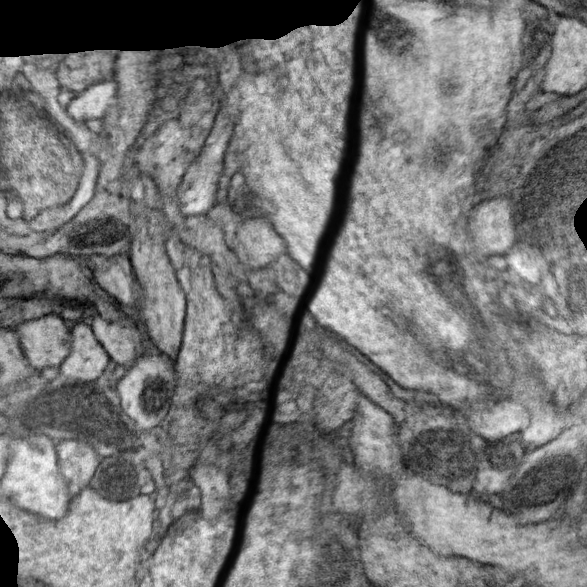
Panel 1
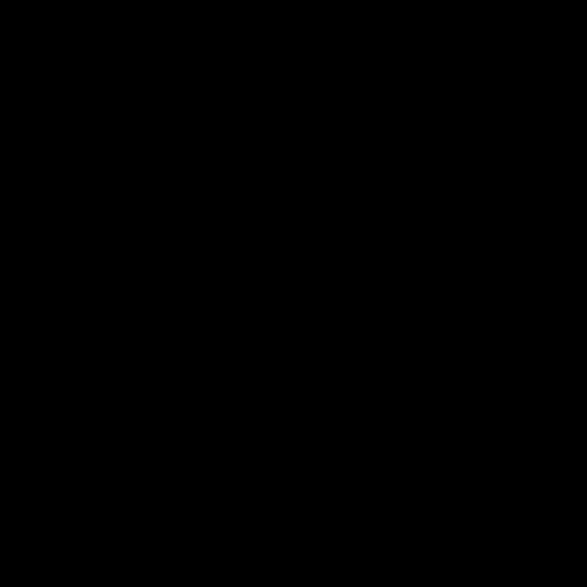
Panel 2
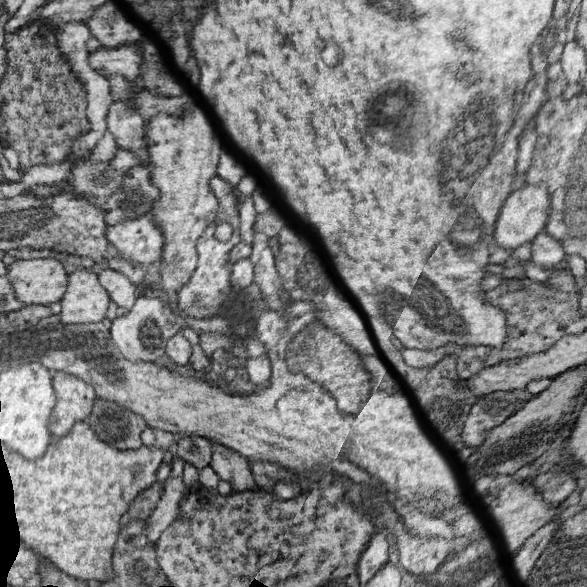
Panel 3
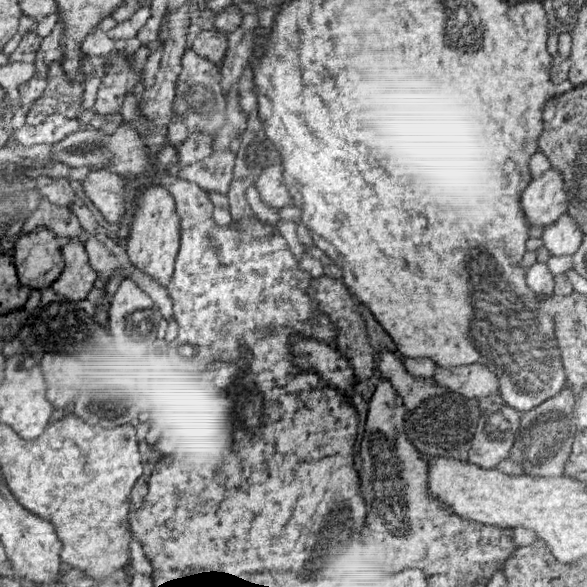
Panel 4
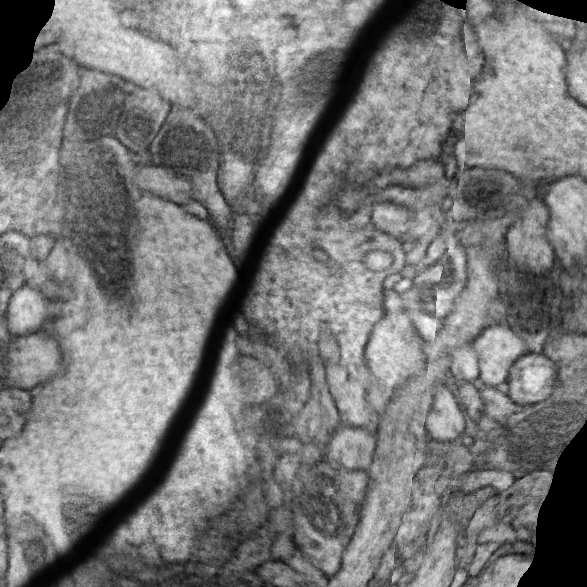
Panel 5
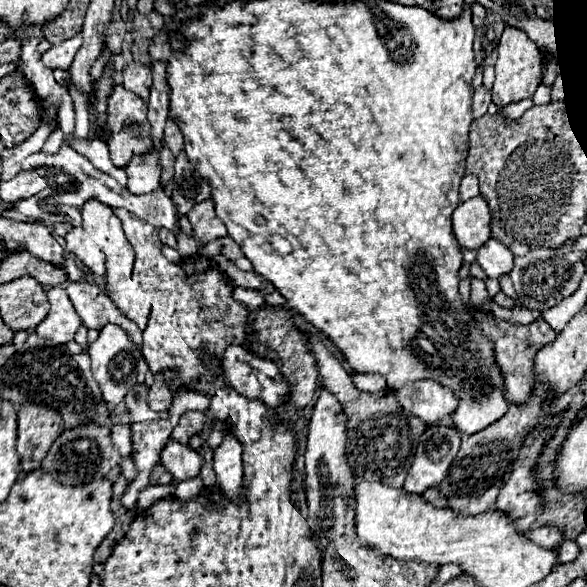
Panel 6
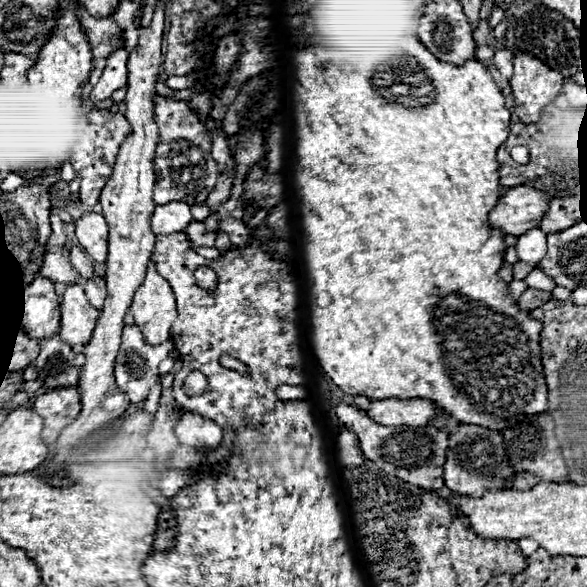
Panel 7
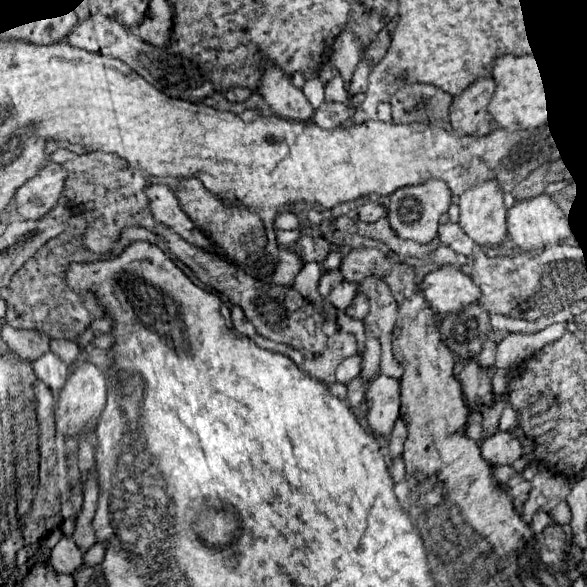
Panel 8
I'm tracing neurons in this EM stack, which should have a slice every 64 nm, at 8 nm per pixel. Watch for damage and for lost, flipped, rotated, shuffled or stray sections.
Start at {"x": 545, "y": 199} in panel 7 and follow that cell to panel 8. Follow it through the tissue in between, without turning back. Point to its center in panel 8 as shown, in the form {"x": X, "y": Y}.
{"x": 80, "y": 404}

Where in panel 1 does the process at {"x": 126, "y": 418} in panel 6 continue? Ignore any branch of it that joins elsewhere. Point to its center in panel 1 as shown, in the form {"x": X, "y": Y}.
{"x": 155, "y": 467}

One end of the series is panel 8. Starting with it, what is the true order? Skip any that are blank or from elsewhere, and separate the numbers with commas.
8, 3, 1, 6, 4, 5, 7

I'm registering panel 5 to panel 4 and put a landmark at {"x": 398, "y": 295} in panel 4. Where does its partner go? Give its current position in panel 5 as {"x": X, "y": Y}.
{"x": 209, "y": 282}

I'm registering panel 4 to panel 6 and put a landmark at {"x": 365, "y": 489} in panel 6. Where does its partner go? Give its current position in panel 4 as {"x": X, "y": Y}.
{"x": 427, "y": 459}

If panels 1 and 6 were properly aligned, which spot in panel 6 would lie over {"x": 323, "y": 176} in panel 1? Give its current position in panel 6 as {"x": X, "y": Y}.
{"x": 255, "y": 156}

